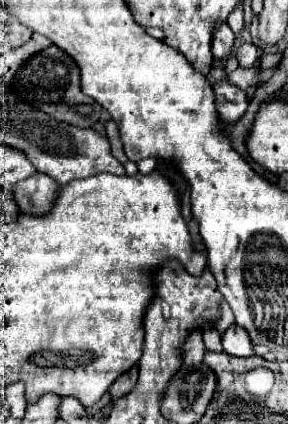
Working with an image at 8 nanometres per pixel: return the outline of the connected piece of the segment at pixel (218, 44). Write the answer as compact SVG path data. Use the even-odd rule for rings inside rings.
M225 24L225 28L217 28L217 36L213 38L213 56L215 60L223 60L233 52L235 46L235 34Z

